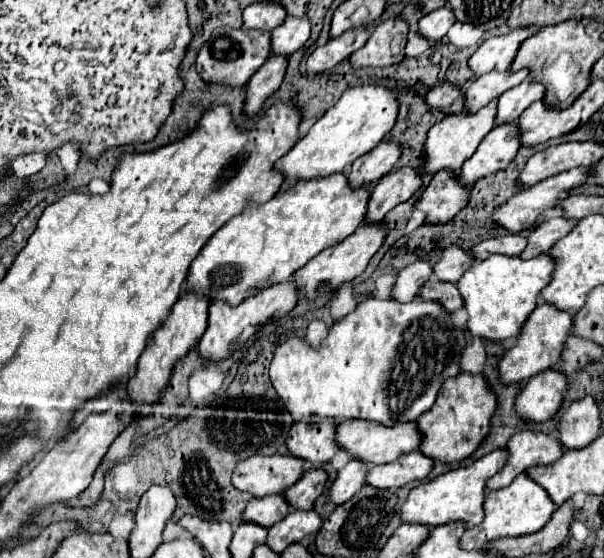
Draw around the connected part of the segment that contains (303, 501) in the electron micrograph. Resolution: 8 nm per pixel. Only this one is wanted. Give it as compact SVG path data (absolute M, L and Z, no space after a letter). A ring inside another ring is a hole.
M311 470L311 472L305 472L301 480L295 482L291 488L287 488L283 496L293 510L311 510L315 498L325 490L327 490L325 470Z

